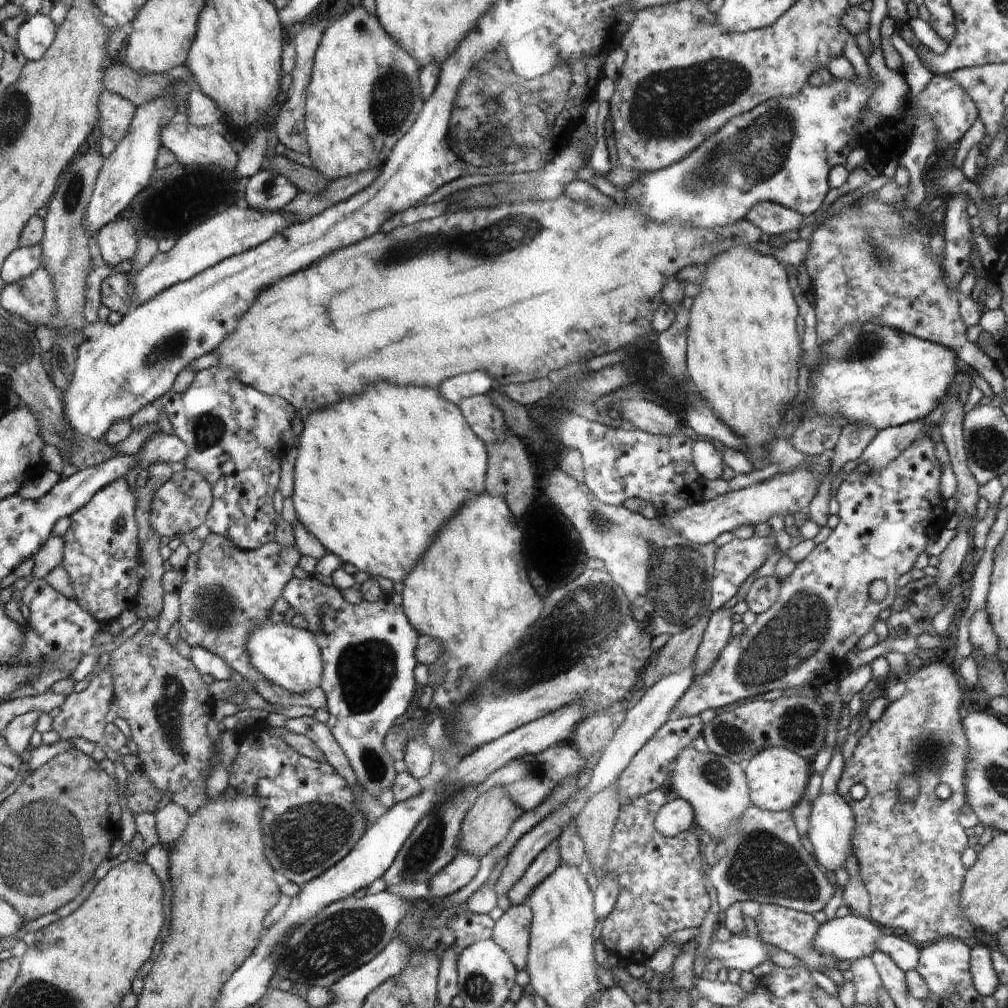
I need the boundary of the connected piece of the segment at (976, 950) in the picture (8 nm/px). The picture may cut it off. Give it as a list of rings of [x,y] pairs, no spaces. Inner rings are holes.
[[[973,944],[971,948],[971,974],[975,988],[984,996],[992,996],[999,984],[991,952],[984,946]]]

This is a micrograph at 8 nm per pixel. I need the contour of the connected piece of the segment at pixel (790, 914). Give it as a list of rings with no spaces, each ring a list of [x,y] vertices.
[[[774,903],[762,904],[760,913],[756,915],[754,920],[761,940],[776,946],[780,950],[786,950],[786,952],[794,954],[812,971],[814,968],[830,968],[830,970],[836,968],[837,958],[828,956],[828,954],[820,954],[820,952],[814,950],[814,936],[816,936],[821,924],[815,920],[813,914],[789,909]]]

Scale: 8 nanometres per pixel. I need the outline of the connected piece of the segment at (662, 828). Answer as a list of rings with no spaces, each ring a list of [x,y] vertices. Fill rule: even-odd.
[[[676,798],[664,803],[664,806],[658,810],[655,818],[655,827],[664,836],[672,838],[681,832],[687,831],[694,820],[692,805],[683,798]]]

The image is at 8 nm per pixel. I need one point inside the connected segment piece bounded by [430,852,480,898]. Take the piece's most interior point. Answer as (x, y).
(457, 874)

